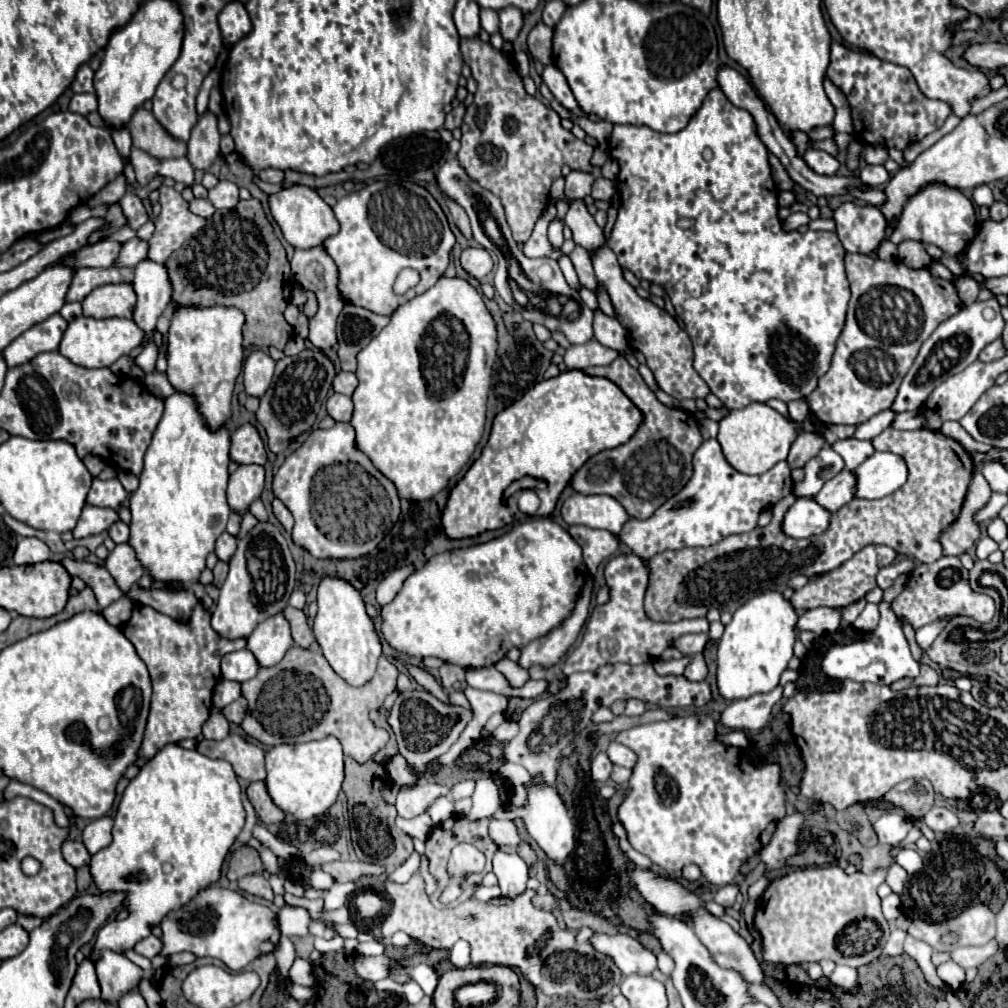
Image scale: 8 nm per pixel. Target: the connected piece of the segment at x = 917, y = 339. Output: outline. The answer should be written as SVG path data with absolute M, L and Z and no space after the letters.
M846 254L846 274L852 288L846 326L838 338L830 370L808 398L820 424L862 424L890 408L904 374L918 356L920 344L940 322L962 308L954 284L934 278L928 268L914 270L900 260L884 262L862 254Z

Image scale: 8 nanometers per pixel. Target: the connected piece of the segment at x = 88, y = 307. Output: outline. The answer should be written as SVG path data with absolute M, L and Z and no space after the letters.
M104 284L94 288L84 300L84 316L92 318L130 318L136 306L132 284Z

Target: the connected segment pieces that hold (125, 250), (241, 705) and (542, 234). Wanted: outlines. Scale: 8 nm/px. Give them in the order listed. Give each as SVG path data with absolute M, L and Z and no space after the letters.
M132 238L126 244L122 244L122 250L120 250L120 256L116 258L116 264L126 266L126 268L136 268L136 264L140 260L144 260L146 254L148 254L148 242Z
M240 696L240 698L238 698L238 700L234 700L232 704L224 706L220 712L226 716L226 720L228 720L228 722L240 724L240 722L244 720L244 716L246 716L246 700Z
M550 202L548 208L544 210L544 216L540 216L540 220L534 226L532 236L528 238L528 242L522 246L522 252L528 258L540 258L540 256L552 256L552 258L560 258L560 250L552 250L548 238L546 238L546 228L548 224L556 218L556 206Z

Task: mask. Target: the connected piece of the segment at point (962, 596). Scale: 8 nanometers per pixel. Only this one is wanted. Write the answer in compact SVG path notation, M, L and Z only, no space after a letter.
M942 556L932 564L920 564L908 576L908 584L900 596L892 602L892 612L900 624L910 624L914 630L946 618L946 616L970 616L978 622L990 622L996 614L996 604L990 596L978 594L968 584L968 570L956 556Z

